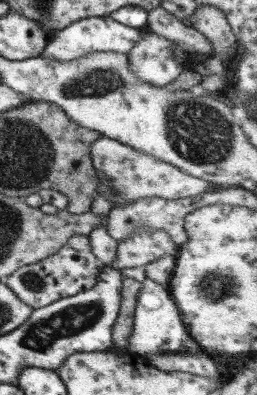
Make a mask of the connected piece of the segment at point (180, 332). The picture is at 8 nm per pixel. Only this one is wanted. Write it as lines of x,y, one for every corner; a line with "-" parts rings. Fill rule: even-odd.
149,278
142,284
136,301
133,331
129,338
129,346
125,350
139,356
161,352
163,358
178,358
180,356
178,350
182,348
182,344
191,339
191,334
182,320
180,311
167,287

